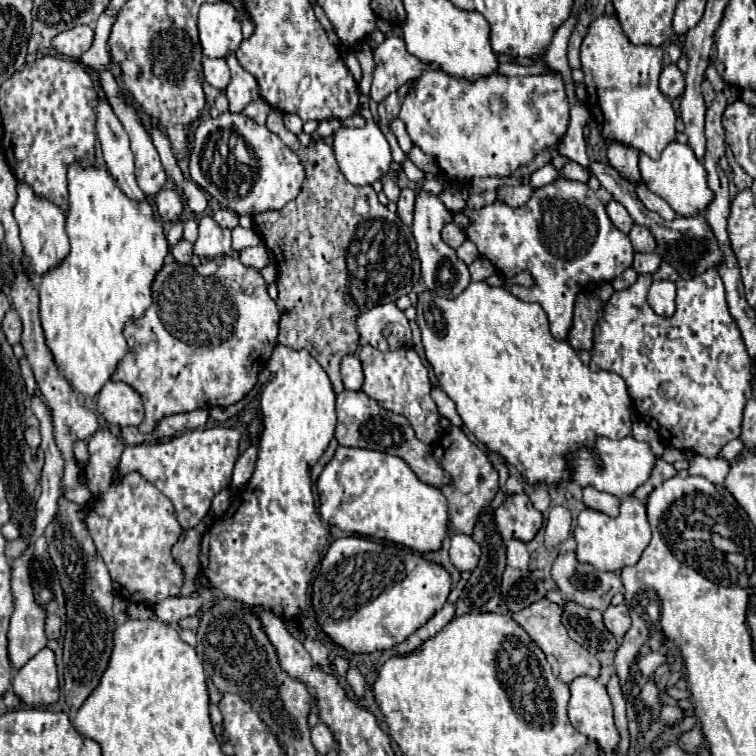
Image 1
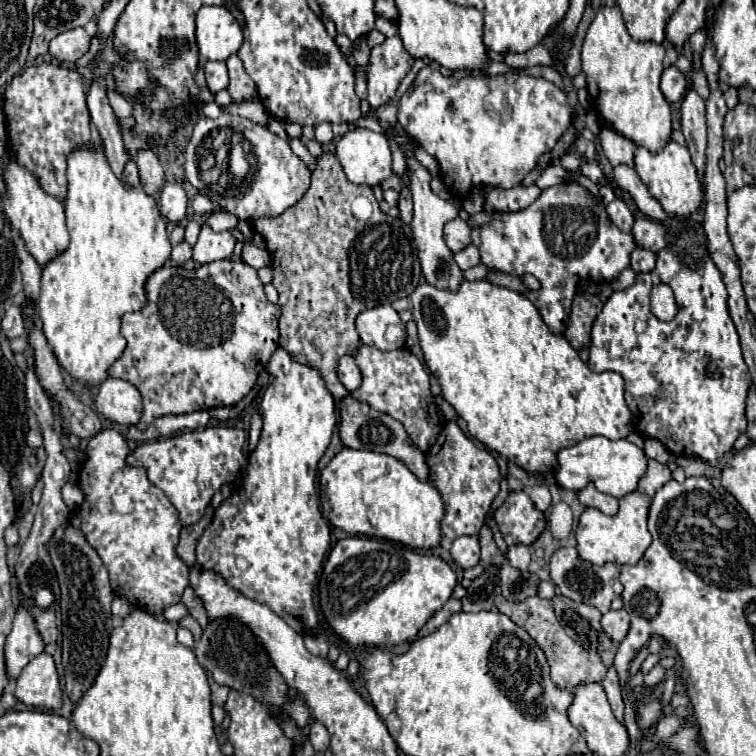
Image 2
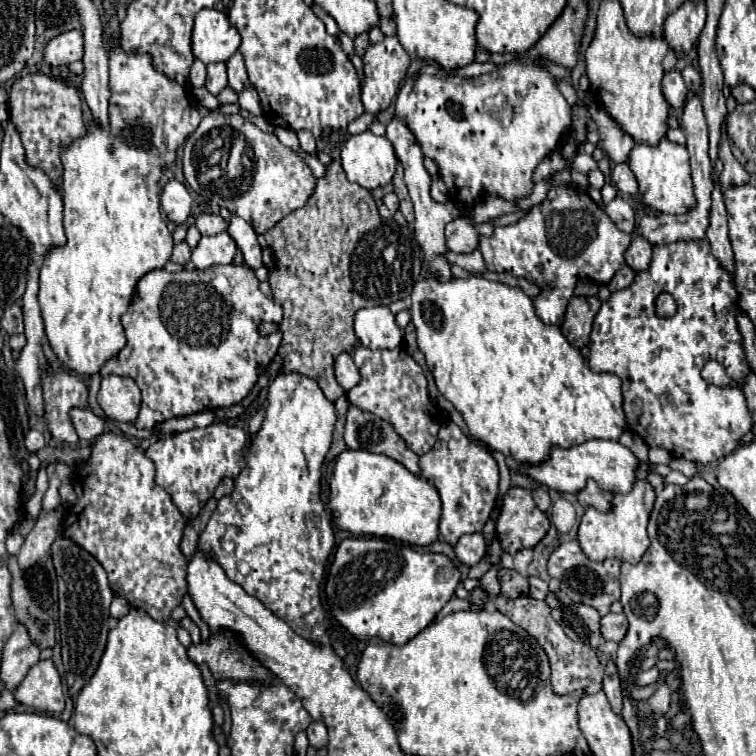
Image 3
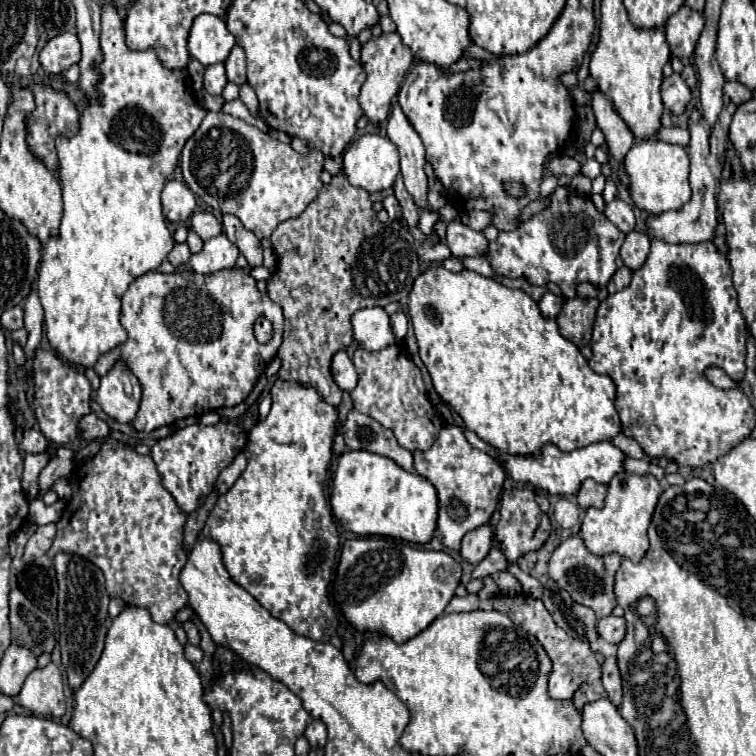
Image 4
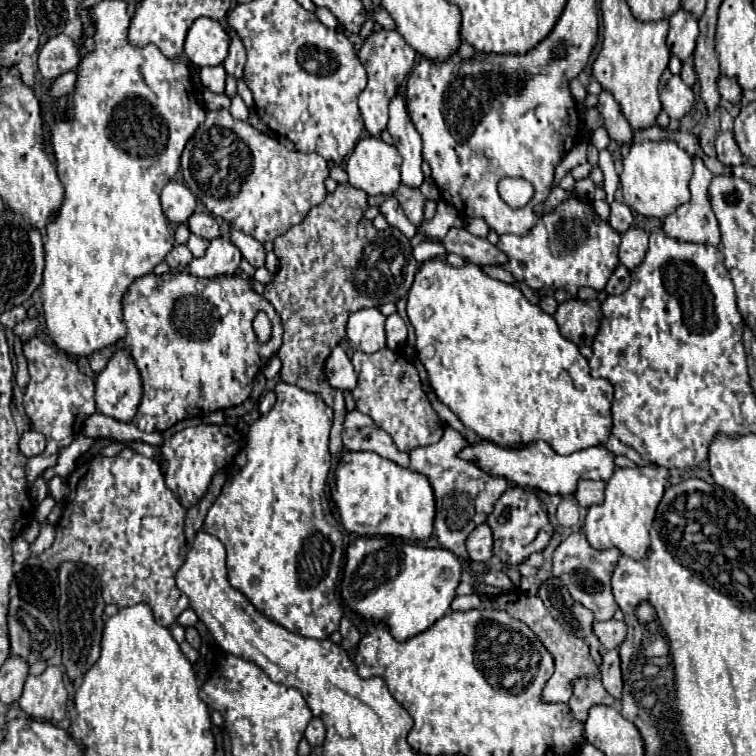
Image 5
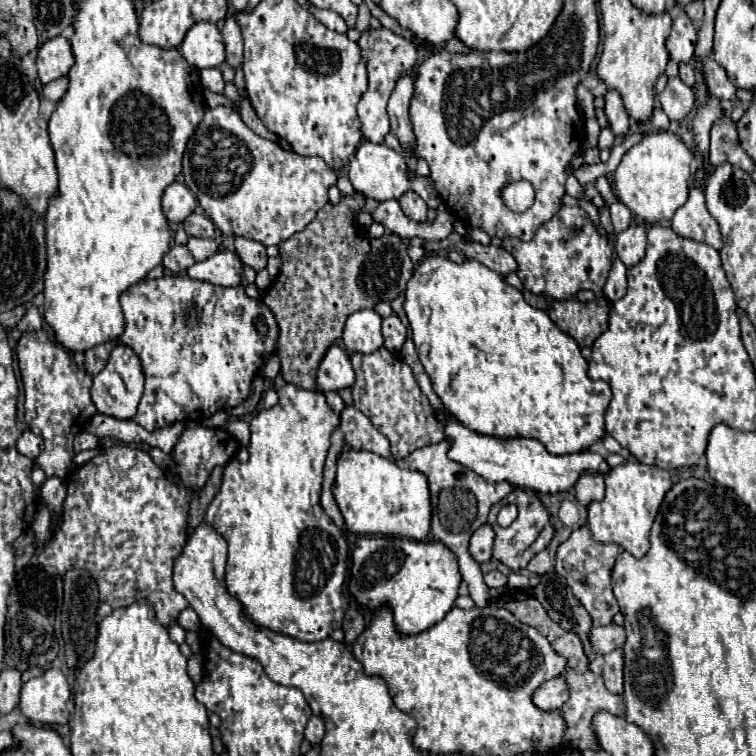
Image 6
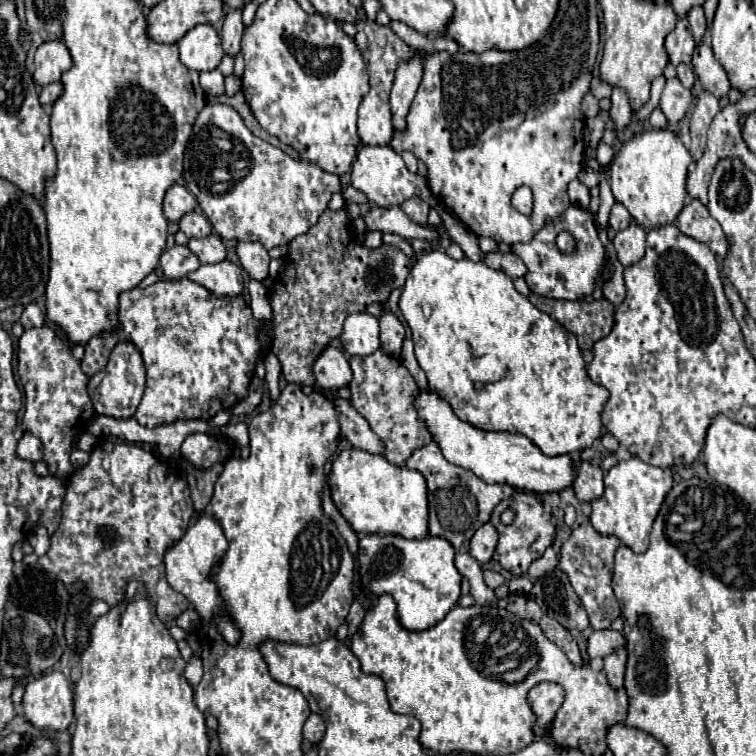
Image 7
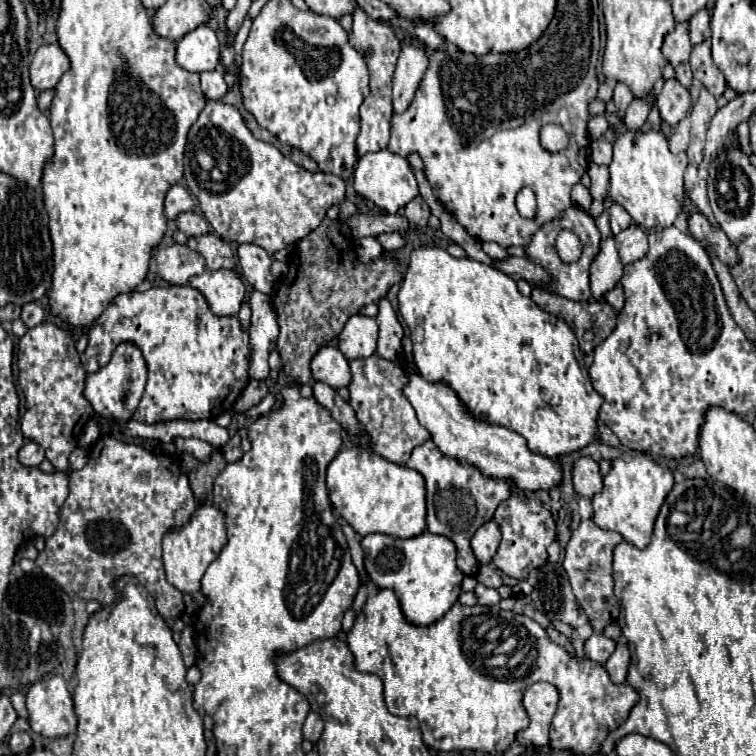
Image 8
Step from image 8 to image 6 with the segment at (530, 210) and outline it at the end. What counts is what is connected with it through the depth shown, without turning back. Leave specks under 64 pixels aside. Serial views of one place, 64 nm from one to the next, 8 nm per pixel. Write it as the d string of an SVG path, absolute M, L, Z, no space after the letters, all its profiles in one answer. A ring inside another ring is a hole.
M516 180L510 182L502 188L502 198L506 202L506 206L514 212L524 212L532 206L535 195L533 186L526 180Z

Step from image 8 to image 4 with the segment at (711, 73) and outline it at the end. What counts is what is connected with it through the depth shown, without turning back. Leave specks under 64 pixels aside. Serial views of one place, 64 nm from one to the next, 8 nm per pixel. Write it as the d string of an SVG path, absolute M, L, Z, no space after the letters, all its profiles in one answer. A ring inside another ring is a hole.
M726 82L724 94L728 94L734 104L742 104L752 98L752 90L748 90L748 88L744 88L744 84L736 84L736 82Z

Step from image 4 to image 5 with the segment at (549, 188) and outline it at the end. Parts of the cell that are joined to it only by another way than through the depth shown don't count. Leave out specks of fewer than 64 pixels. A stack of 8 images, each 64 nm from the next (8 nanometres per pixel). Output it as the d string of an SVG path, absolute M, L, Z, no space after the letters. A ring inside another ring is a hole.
M578 142L578 144L562 158L560 168L554 172L554 182L552 182L552 186L558 186L560 180L568 174L568 170L574 168L574 166L578 166L578 164L586 164L586 142Z

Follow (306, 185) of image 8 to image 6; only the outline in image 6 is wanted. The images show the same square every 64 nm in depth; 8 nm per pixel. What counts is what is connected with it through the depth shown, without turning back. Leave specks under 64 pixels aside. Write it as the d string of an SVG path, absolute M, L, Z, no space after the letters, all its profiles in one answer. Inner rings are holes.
M226 106L208 108L204 120L186 144L182 160L184 184L194 192L204 212L212 218L216 228L228 236L244 236L258 240L264 246L276 246L280 240L292 236L292 232L304 230L316 216L316 212L328 202L328 188L336 184L336 172L326 166L318 156L300 156L288 152L272 140L254 134L242 118Z

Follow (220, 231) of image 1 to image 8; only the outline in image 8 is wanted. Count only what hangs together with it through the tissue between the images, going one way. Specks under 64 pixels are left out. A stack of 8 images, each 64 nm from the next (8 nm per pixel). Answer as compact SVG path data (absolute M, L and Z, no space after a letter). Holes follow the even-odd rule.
M204 270L200 276L190 278L190 286L200 290L208 300L212 312L218 316L232 316L240 312L246 288L236 270Z

